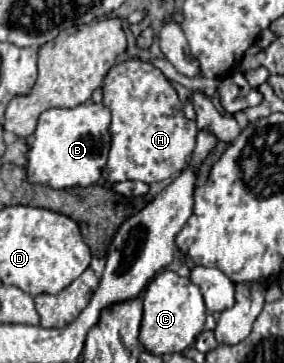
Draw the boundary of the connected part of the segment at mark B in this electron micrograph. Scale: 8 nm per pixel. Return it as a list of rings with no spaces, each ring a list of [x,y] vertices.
[[[82,103],[72,109],[44,111],[26,153],[28,181],[52,189],[88,187],[102,177],[110,149],[110,111],[102,103]]]

